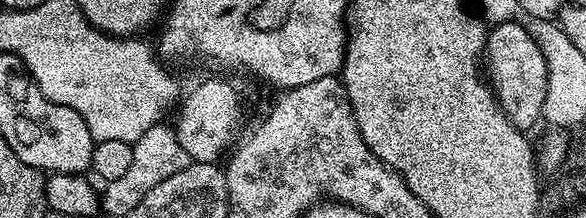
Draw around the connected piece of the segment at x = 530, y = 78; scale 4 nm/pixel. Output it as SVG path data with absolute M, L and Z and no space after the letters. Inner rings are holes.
M520 21L496 23L488 31L485 39L483 70L487 81L493 88L493 95L503 108L503 112L522 132L538 121L542 121L547 100L547 60L539 48L539 44L529 35L528 25Z

